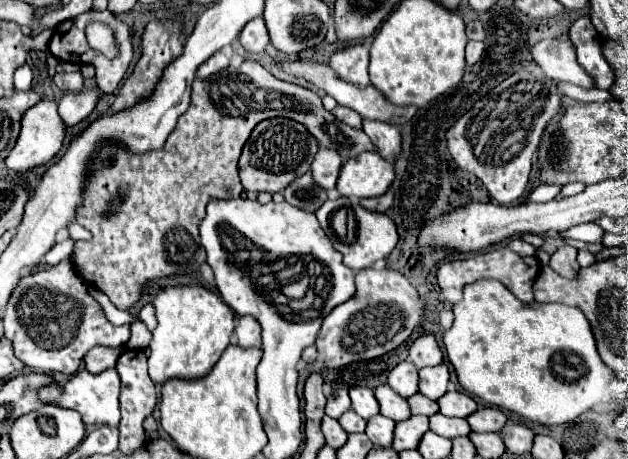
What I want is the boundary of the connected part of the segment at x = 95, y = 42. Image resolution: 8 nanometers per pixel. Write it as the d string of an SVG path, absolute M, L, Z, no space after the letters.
M93 22L86 27L85 33L87 41L93 49L97 49L97 47L111 47L111 49L99 49L105 57L115 59L115 57L119 55L119 51L115 43L115 34L109 26L99 22Z

